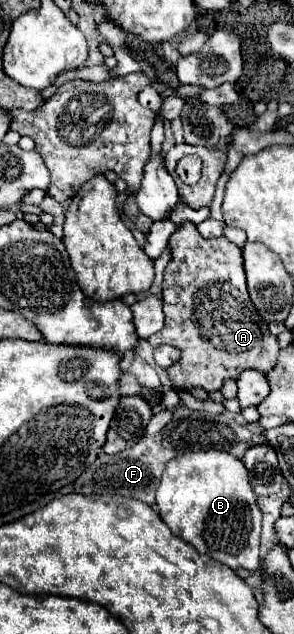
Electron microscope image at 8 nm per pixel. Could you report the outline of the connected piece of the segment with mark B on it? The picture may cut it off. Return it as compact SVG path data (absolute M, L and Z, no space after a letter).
M208 450L208 452L188 452L184 456L176 456L164 468L160 486L156 490L156 504L160 518L168 524L174 536L190 542L200 554L208 554L214 560L236 568L246 568L250 572L260 568L260 520L262 512L256 502L256 494L250 486L248 470L240 458L222 452L222 450Z

